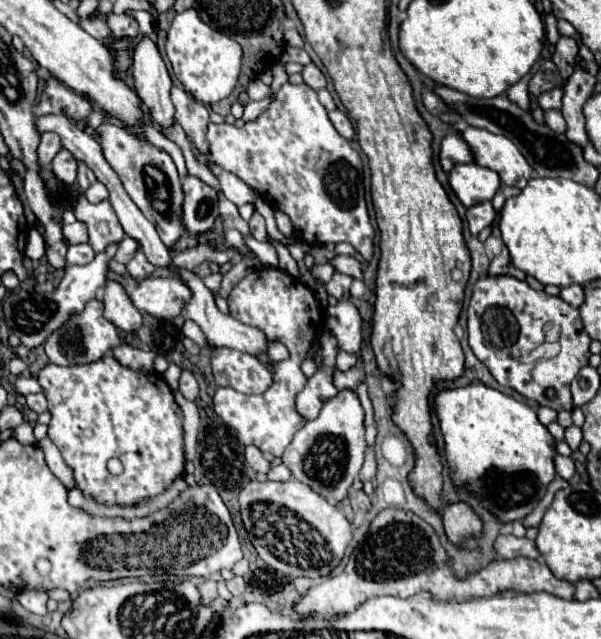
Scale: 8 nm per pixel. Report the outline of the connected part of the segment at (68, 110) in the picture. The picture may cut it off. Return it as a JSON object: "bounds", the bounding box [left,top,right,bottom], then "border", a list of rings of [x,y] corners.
{"bounds":[34,78,92,130],"border":[[[48,78],[46,86],[42,90],[40,102],[34,106],[34,114],[42,116],[42,114],[64,114],[68,116],[78,128],[86,130],[88,124],[88,116],[92,112],[90,100],[82,94],[72,92],[70,88],[66,88],[58,78]]]}

